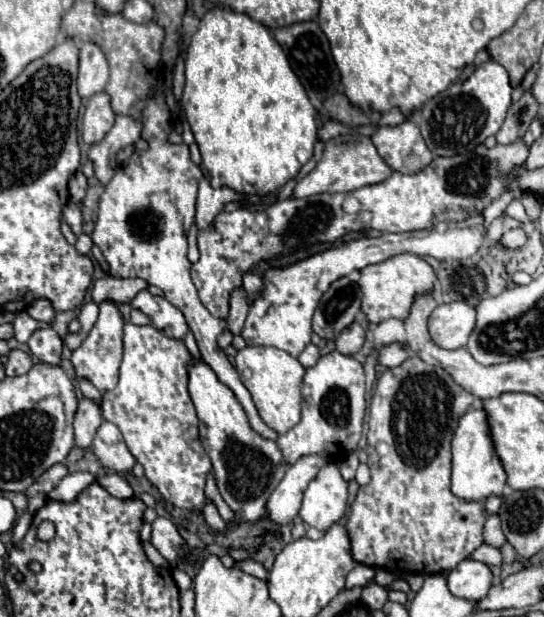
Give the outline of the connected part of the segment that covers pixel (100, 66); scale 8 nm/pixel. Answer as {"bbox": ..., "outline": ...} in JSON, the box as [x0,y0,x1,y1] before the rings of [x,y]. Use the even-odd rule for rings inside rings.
{"bbox":[77,42,109,98],"outline":[[[83,42],[79,46],[79,76],[77,90],[81,98],[89,98],[105,90],[109,82],[109,64],[97,44]]]}

